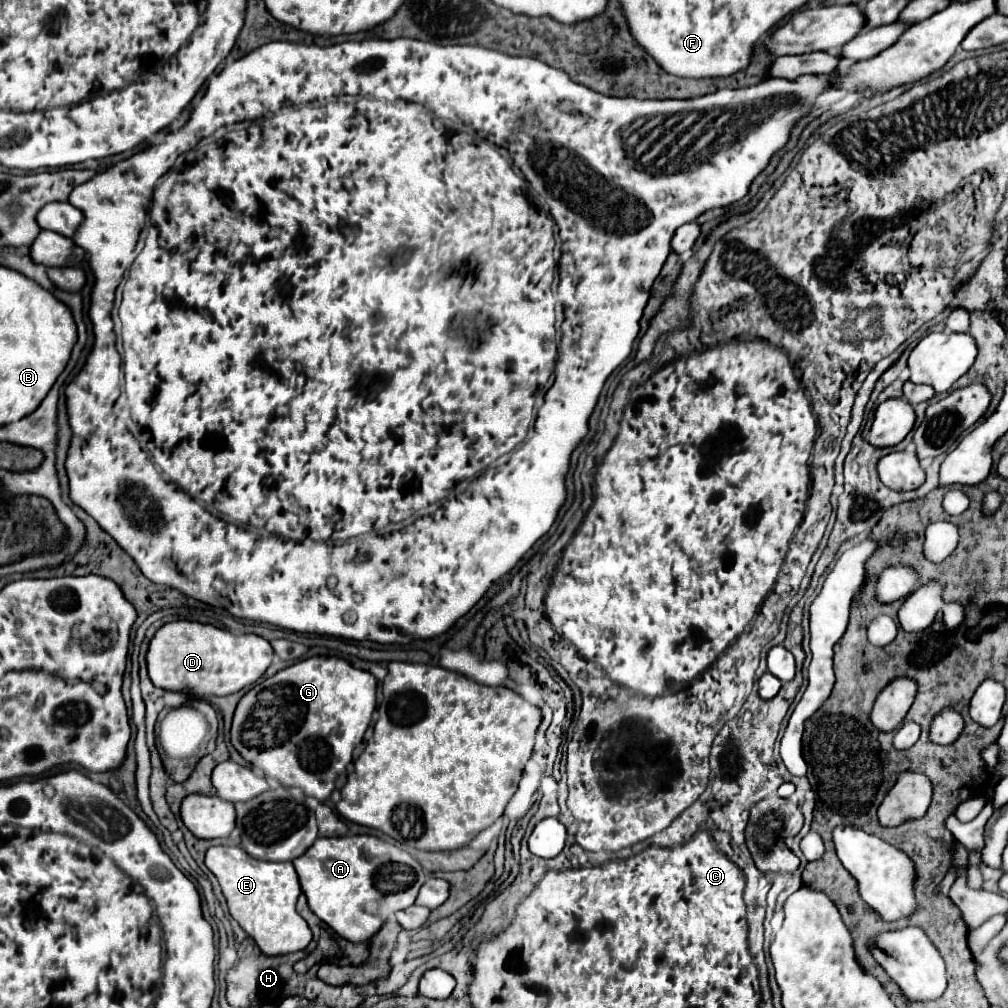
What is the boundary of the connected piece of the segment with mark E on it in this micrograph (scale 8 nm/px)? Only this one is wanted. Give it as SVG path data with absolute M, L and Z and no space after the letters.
M216 845L206 853L206 867L216 875L220 883L232 919L236 919L238 925L256 941L264 955L278 957L284 953L296 953L310 943L312 933L306 921L296 913L296 899L302 891L294 865L290 861L258 861L254 857L248 857L242 847Z

